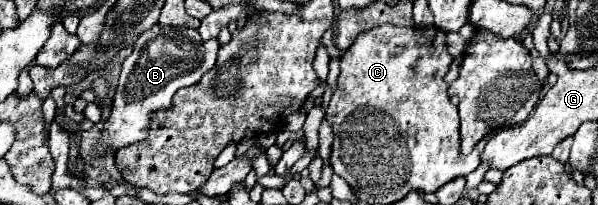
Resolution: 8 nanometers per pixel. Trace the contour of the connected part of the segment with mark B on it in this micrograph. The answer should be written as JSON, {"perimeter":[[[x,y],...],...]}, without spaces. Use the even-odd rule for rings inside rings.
{"perimeter":[[[157,24],[155,28],[143,32],[143,36],[139,36],[135,42],[131,56],[123,62],[119,86],[113,96],[111,116],[101,134],[101,146],[97,146],[97,154],[115,152],[127,144],[145,140],[153,112],[171,108],[171,100],[179,88],[197,84],[203,72],[215,64],[219,46],[221,44],[217,38],[201,40],[199,30],[195,28],[163,28]],[[199,56],[201,64],[195,64]]]}

